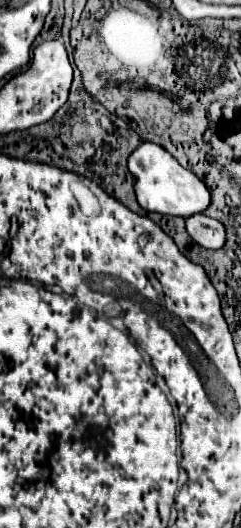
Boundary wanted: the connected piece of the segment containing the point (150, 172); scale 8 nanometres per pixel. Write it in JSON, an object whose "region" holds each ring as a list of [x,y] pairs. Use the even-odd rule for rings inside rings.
{"region":[[[143,141],[127,159],[129,171],[135,177],[135,193],[137,201],[145,211],[155,211],[163,215],[181,215],[189,217],[195,213],[201,213],[207,209],[211,195],[205,187],[205,183],[191,173],[189,169],[181,167],[171,153],[167,153],[161,145]]]}

